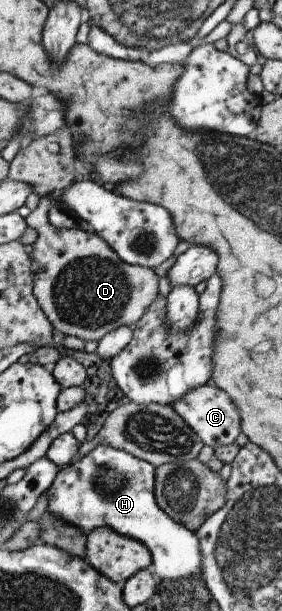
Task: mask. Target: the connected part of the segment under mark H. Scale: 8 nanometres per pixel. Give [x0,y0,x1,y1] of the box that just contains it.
[46,444,202,581]

